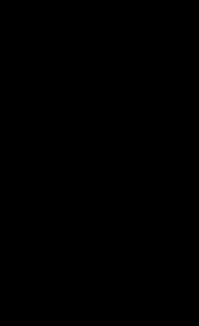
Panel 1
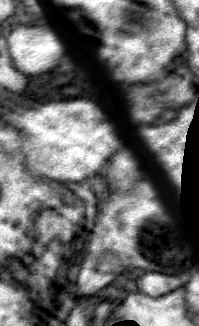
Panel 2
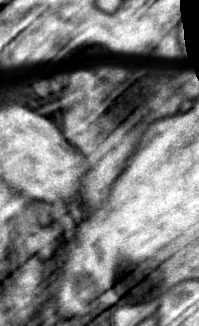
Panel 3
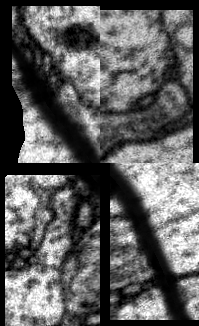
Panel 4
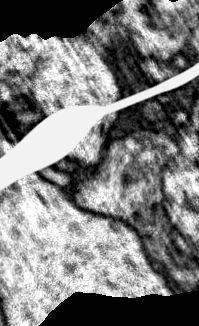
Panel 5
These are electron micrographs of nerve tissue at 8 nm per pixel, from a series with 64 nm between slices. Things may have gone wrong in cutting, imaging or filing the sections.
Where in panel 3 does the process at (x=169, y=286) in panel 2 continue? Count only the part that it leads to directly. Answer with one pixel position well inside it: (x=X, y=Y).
(x=127, y=318)

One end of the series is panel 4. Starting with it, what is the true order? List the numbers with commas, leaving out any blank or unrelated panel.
4, 5, 3, 2

